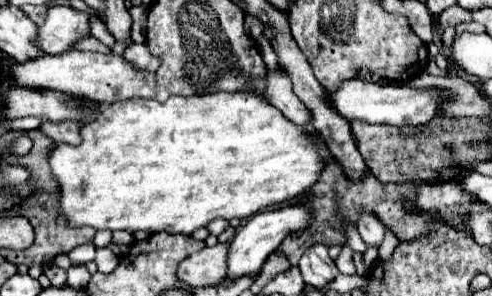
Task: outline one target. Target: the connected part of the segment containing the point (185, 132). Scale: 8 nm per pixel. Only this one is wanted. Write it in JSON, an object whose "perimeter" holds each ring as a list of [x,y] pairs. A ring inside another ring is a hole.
{"perimeter":[[[218,91],[214,95],[196,95],[196,97],[168,97],[164,103],[158,103],[154,99],[126,99],[126,101],[116,101],[108,103],[102,107],[100,113],[88,123],[80,123],[80,145],[70,145],[70,143],[56,143],[54,151],[50,153],[50,171],[60,187],[58,199],[60,199],[60,213],[64,215],[68,227],[92,227],[92,229],[108,229],[108,231],[146,231],[146,233],[184,233],[192,235],[196,229],[206,227],[212,219],[222,217],[222,219],[244,219],[254,213],[258,213],[264,207],[278,205],[278,203],[288,203],[296,197],[300,197],[304,191],[308,191],[316,179],[320,177],[320,171],[324,163],[318,157],[316,145],[312,143],[310,131],[294,125],[288,121],[280,111],[276,111],[270,103],[258,99],[252,93],[224,93]]]}

